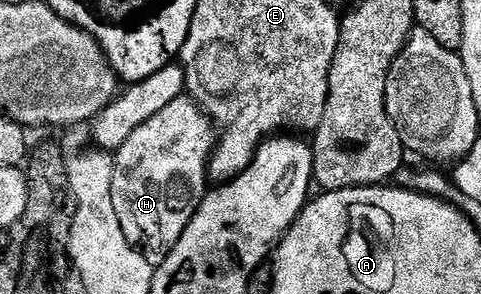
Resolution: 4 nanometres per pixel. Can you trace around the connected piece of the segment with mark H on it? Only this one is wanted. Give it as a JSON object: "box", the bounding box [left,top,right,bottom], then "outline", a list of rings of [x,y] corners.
{"box":[113,97,218,265],"outline":[[[181,97],[170,101],[166,109],[161,109],[146,121],[146,125],[138,125],[130,137],[114,152],[113,165],[113,197],[115,212],[121,221],[122,232],[133,244],[143,252],[146,261],[159,265],[178,245],[182,233],[186,233],[186,225],[194,217],[197,207],[204,199],[210,187],[208,177],[208,161],[216,149],[218,131],[204,110],[190,97]]]}

